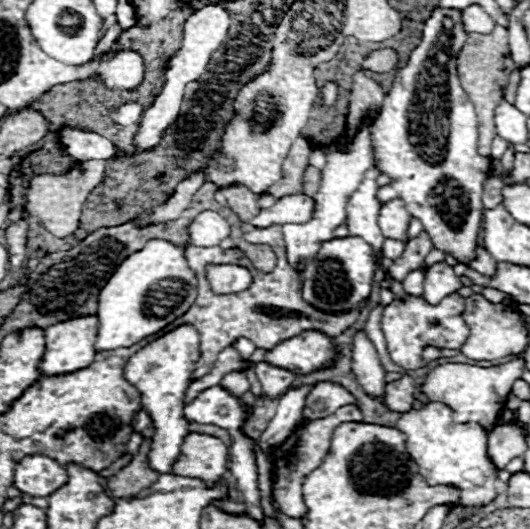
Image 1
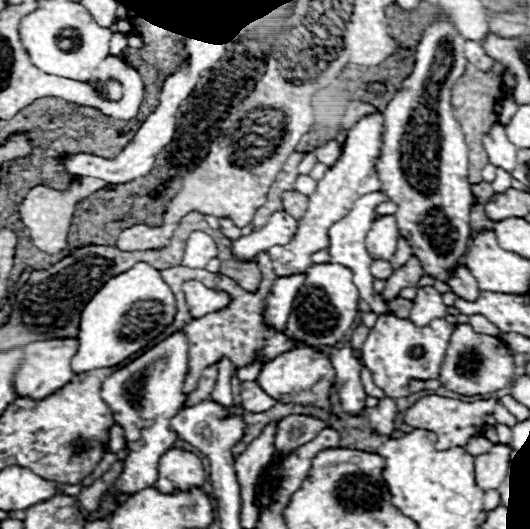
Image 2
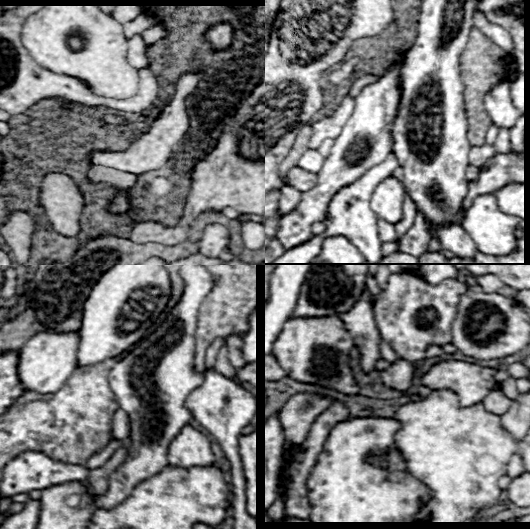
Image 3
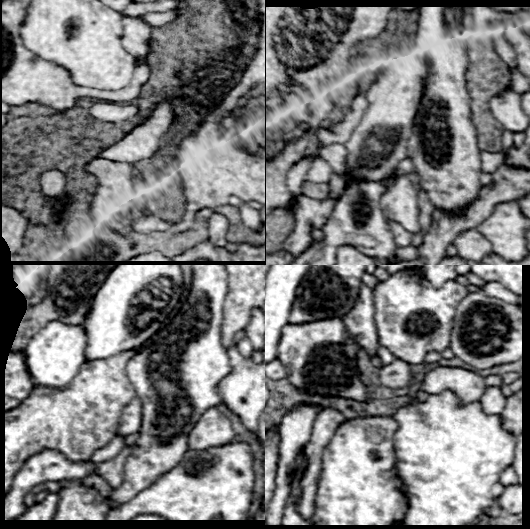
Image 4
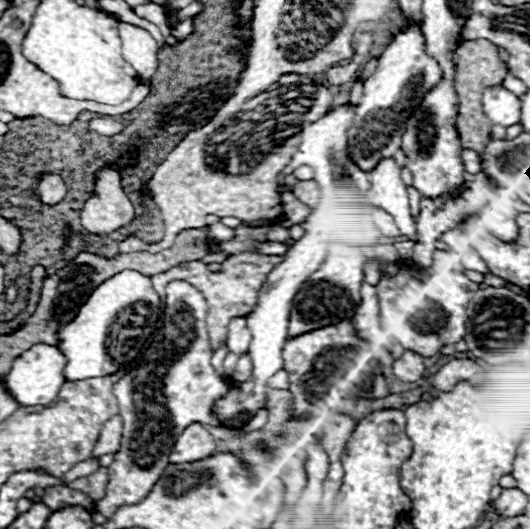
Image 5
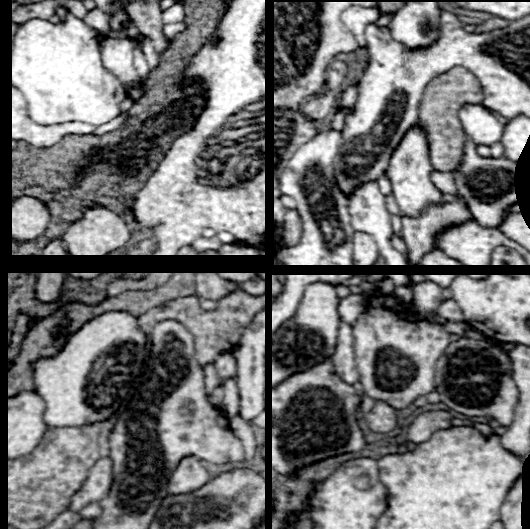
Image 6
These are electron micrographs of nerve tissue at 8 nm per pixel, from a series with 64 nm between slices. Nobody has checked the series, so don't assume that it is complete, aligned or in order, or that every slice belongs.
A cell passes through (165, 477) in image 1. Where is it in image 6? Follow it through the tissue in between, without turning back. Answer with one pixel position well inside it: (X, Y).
(225, 514)

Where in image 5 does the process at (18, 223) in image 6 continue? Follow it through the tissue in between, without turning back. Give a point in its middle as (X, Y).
(52, 189)

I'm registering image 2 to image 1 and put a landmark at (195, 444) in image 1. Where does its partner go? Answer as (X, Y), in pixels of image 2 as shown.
(174, 463)

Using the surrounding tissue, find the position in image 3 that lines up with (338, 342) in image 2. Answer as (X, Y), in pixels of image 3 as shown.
(351, 308)

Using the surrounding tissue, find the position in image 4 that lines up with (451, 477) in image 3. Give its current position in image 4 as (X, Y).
(446, 480)

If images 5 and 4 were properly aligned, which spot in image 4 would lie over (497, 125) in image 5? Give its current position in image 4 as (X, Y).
(507, 125)

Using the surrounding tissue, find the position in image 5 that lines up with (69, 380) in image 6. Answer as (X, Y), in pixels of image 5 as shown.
(83, 339)

